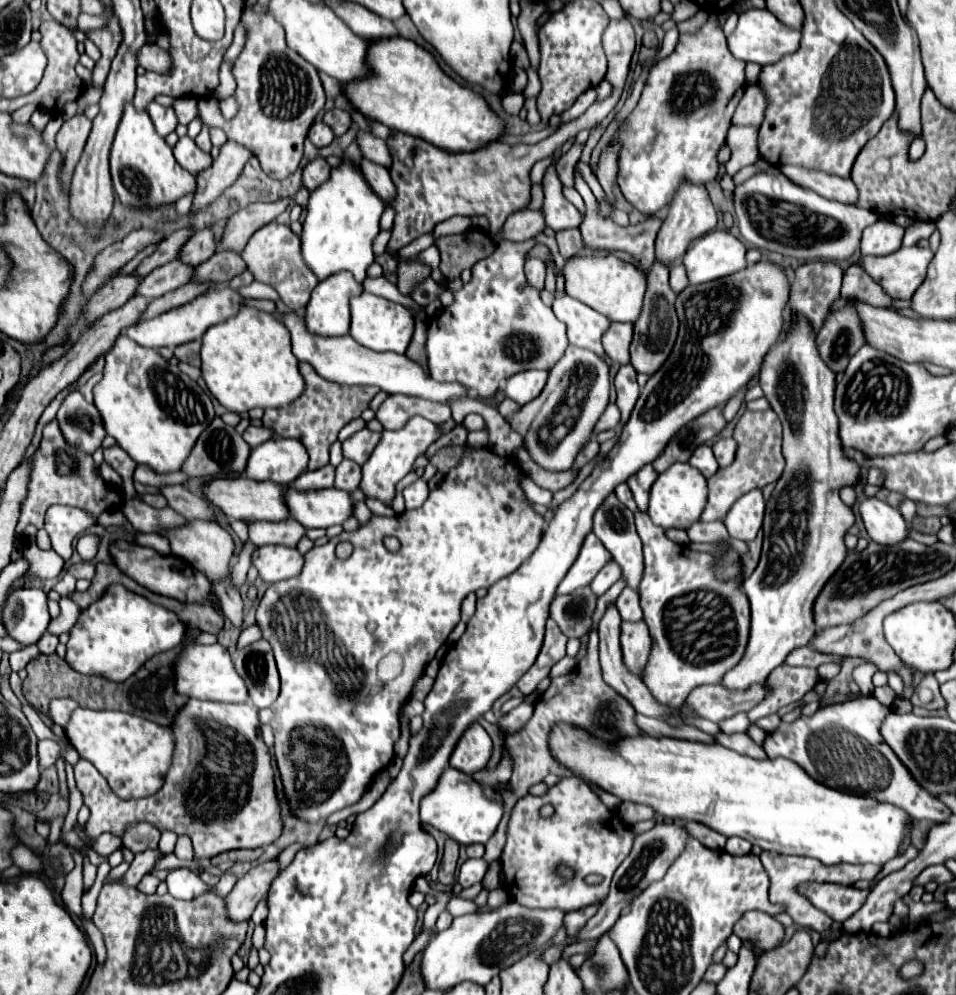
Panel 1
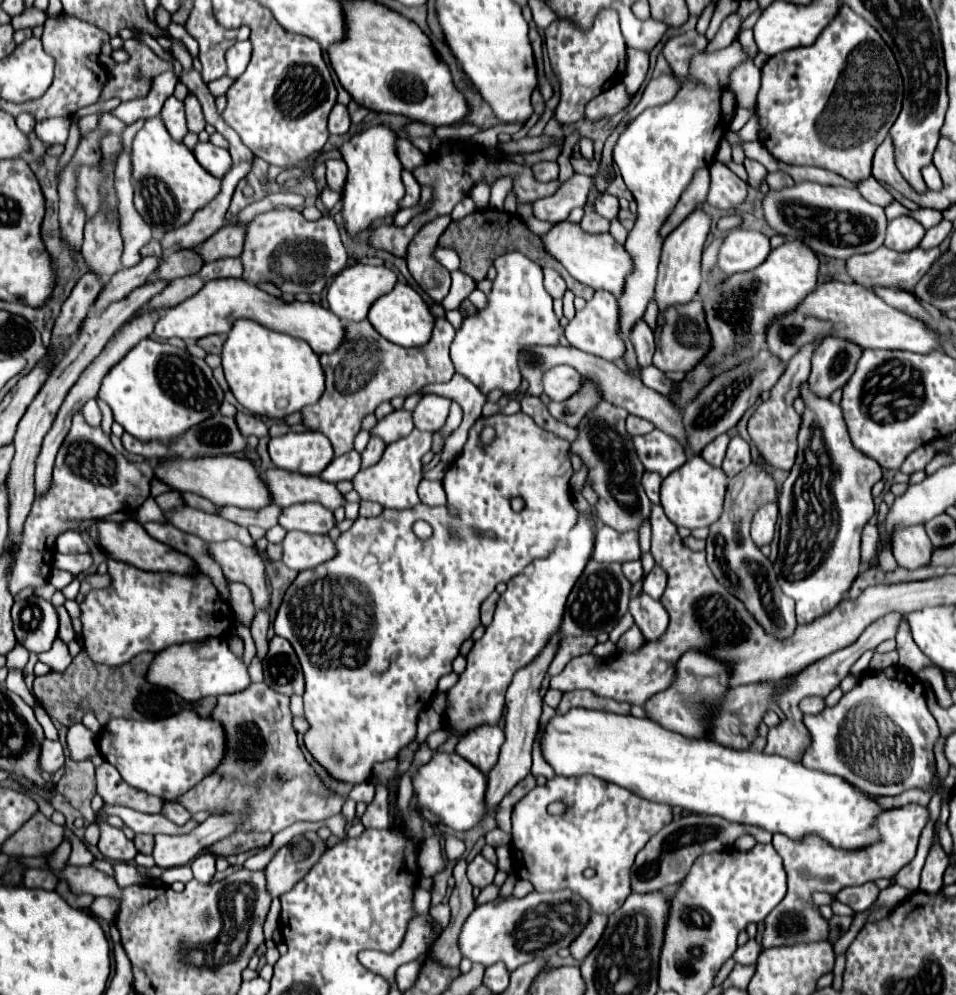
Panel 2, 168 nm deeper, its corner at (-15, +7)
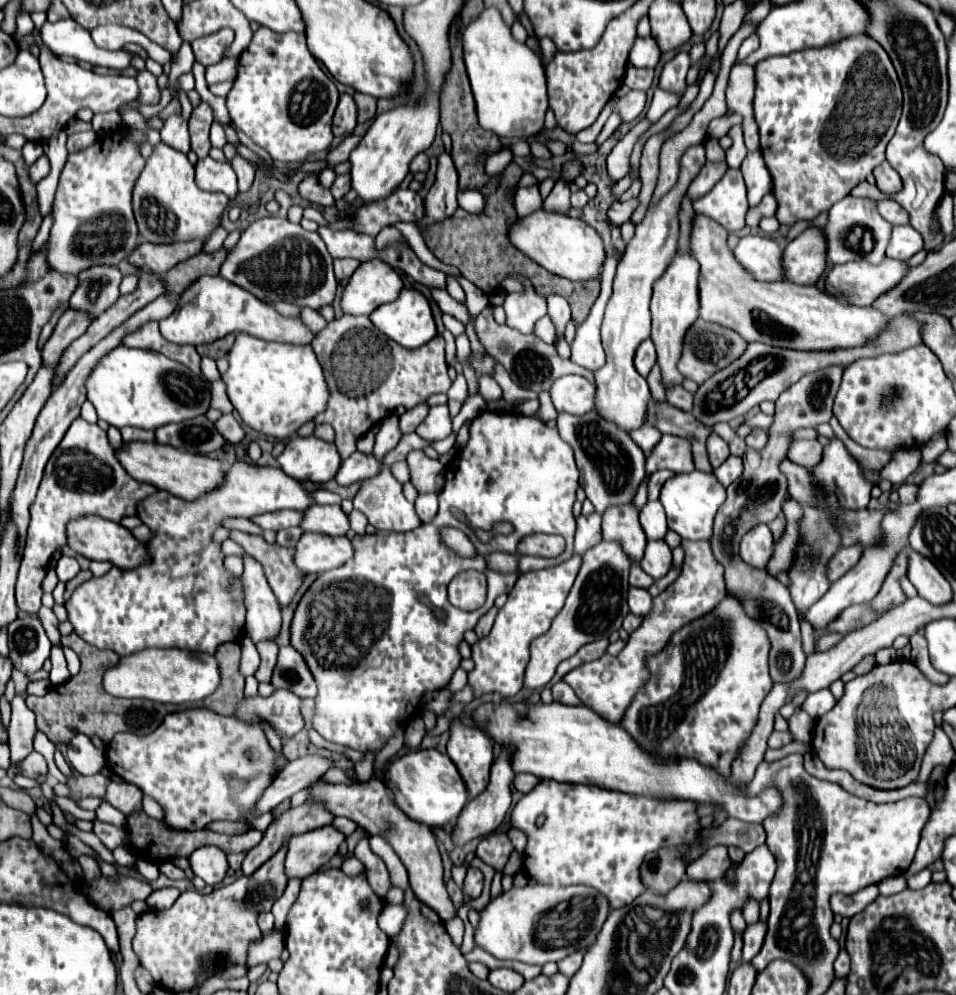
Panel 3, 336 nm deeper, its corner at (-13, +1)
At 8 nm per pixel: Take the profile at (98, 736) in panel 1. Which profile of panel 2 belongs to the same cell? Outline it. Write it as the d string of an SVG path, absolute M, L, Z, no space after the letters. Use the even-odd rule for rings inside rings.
M181 710L163 720L113 718L99 736L99 750L133 788L177 800L223 760L223 726L217 720L201 718L193 710Z

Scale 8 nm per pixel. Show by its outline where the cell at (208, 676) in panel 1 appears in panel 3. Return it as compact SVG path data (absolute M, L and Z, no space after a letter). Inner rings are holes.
M149 648L141 654L121 658L121 662L105 672L103 686L111 696L117 698L147 698L163 704L197 702L211 696L221 684L221 670L215 656L195 656L189 650L157 650Z

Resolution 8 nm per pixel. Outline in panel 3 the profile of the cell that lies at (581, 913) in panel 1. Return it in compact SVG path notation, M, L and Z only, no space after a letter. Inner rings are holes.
M579 950L579 952L573 952L571 956L563 958L563 960L559 962L559 972L563 972L565 976L573 976L575 970L581 966L581 960L583 960L585 952L587 952L587 950Z

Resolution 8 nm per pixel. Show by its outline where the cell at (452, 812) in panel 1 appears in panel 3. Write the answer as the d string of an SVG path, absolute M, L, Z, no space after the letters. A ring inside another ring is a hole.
M417 750L391 760L383 780L387 780L387 788L393 794L397 806L411 820L427 824L431 828L455 822L467 804L467 786L457 766L449 756L437 750Z

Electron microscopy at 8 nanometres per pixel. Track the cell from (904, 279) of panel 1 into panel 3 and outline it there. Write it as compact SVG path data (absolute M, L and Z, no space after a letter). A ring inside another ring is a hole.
M861 258L861 260L853 260L853 262L847 262L847 264L833 266L833 270L827 276L825 288L829 290L829 294L835 294L841 300L853 302L855 306L871 306L881 294L895 288L905 278L907 272L909 272L909 264L903 262L903 260L883 258L881 264L871 264L869 260Z

